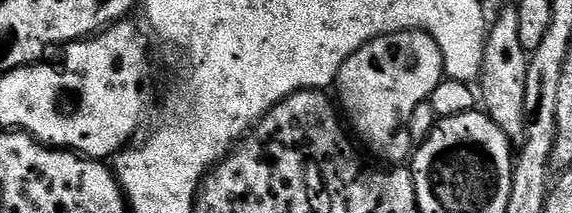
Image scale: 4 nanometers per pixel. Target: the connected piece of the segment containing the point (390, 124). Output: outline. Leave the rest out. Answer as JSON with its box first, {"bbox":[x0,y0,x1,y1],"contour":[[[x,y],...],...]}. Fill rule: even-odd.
{"bbox":[334,30,445,164],"contour":[[[407,30],[375,38],[358,48],[358,52],[342,64],[334,91],[347,125],[356,129],[355,137],[368,142],[369,148],[384,161],[381,163],[404,164],[413,153],[414,143],[412,137],[402,131],[407,127],[414,108],[427,103],[434,88],[438,88],[445,77],[438,44],[434,44],[429,34]]]}

